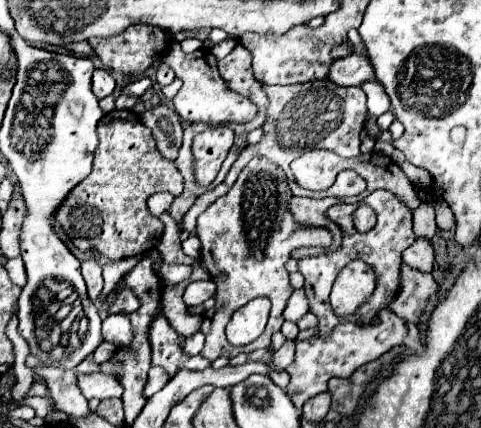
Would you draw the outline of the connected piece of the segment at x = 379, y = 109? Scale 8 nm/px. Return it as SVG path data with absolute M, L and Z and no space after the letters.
M376 81L374 83L364 83L362 89L366 93L367 108L371 115L379 117L389 110L391 104L390 99L384 93L384 87L380 83L376 83Z

